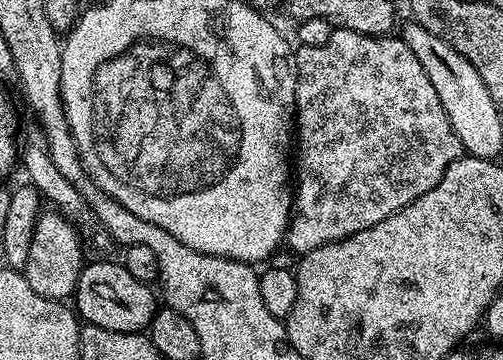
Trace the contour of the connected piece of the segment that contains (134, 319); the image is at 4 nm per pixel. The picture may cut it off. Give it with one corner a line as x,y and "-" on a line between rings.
118,260
95,261
92,265
84,264
73,294
73,308
88,325
122,333
143,333
151,328
157,308
155,297
157,301
156,290
141,283
141,279
133,279

